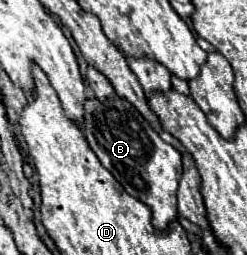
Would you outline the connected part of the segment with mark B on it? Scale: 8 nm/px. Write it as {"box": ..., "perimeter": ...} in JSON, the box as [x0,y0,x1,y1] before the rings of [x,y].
{"box":[82,94,182,230],"perimeter":[[[116,94],[112,100],[88,98],[84,102],[82,130],[102,166],[112,172],[128,194],[150,206],[154,228],[164,230],[170,220],[178,216],[176,190],[182,172],[182,154],[172,144],[164,142],[148,120],[128,104],[128,100]]]}

